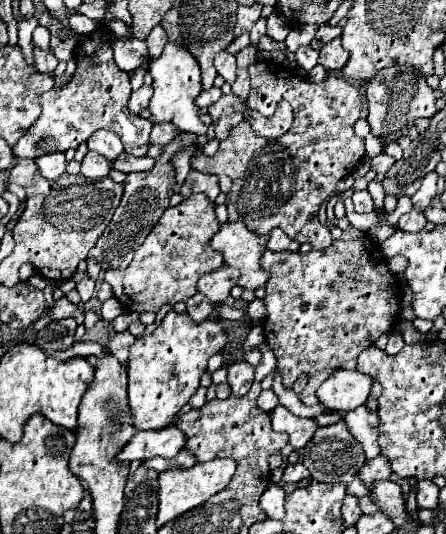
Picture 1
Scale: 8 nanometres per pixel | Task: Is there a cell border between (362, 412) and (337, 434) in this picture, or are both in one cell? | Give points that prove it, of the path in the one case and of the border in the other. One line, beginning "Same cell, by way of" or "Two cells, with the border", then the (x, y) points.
Two cells, with the border (342, 418), (346, 422), (348, 431), (357, 439), (357, 442), (361, 443), (367, 460)

